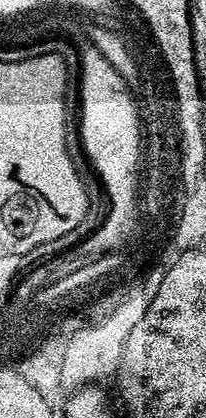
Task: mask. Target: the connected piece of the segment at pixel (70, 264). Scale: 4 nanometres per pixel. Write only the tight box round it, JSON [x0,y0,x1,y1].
[19,44,139,290]

